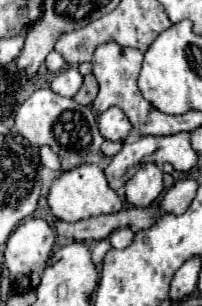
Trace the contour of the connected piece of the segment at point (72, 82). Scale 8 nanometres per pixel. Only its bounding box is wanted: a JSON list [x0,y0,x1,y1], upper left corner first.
[52,68,82,98]

